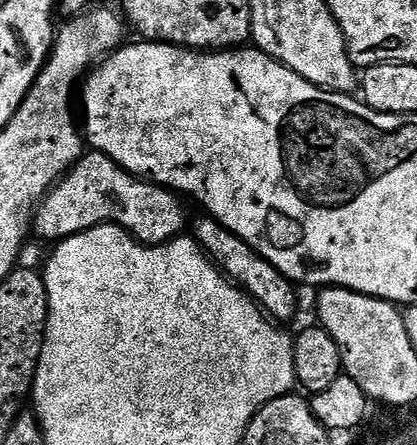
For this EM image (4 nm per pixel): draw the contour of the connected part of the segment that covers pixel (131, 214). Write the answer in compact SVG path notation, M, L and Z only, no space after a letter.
M98 152L84 153L79 159L79 163L71 167L50 190L47 191L42 202L39 203L33 214L33 230L43 238L55 238L62 240L80 234L83 230L88 230L94 226L105 226L114 224L122 230L132 234L137 241L144 246L162 246L164 242L170 242L173 238L178 238L188 229L189 218L183 211L184 199L174 190L168 190L166 186L156 186L153 182L148 182L141 178L136 178L119 167L109 156Z

